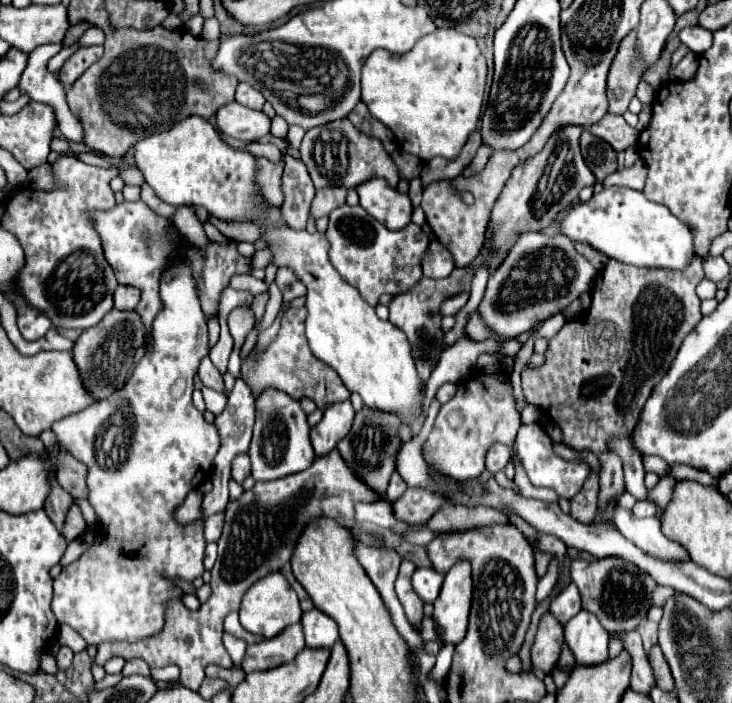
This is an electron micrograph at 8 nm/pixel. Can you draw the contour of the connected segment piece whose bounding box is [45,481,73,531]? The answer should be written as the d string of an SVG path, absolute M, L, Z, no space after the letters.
M53 481L53 489L45 501L45 511L47 515L53 519L55 527L61 531L63 529L63 521L65 521L65 515L69 511L69 507L73 505L73 497L67 495L57 481Z

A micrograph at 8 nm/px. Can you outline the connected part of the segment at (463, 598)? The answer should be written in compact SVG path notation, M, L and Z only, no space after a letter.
M465 559L455 563L445 575L445 583L437 597L433 619L443 643L459 643L467 633L467 619L471 611L471 563Z

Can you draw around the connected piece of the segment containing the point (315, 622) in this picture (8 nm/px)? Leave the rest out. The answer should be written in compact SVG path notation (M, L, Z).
M319 609L305 611L301 617L301 625L303 625L303 635L305 635L307 647L331 649L333 643L339 639L337 623Z

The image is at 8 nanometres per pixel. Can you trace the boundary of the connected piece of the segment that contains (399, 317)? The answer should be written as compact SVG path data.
M469 267L455 269L445 279L427 279L427 277L423 277L423 279L419 279L419 283L415 287L407 289L405 293L393 295L393 299L389 303L389 321L407 335L407 341L409 341L411 351L413 351L417 373L421 375L423 381L429 379L429 375L431 375L431 371L433 371L433 367L435 367L435 363L439 361L439 355L441 355L443 331L441 331L439 305L447 297L451 297L459 291L469 291L471 279L473 279L473 271Z

